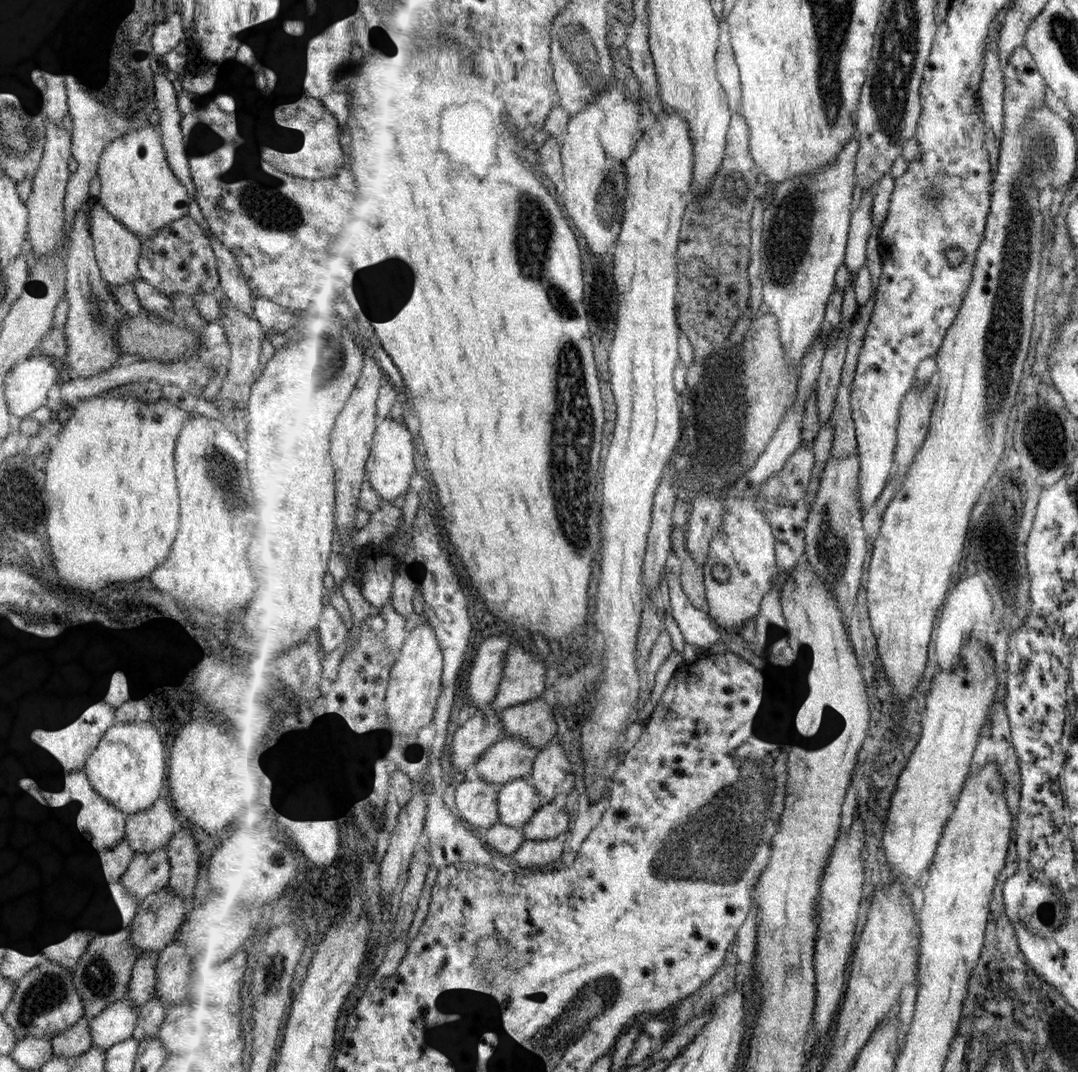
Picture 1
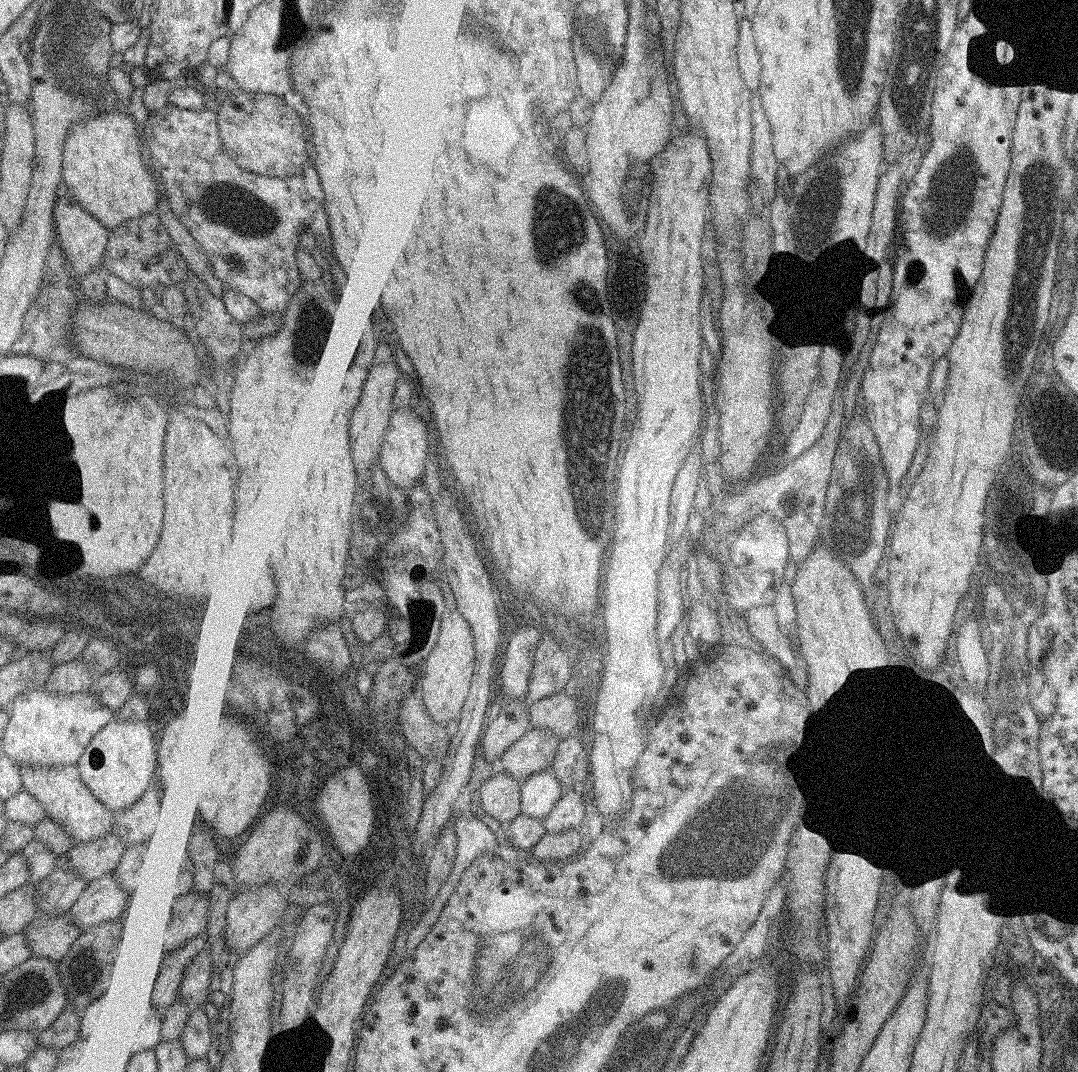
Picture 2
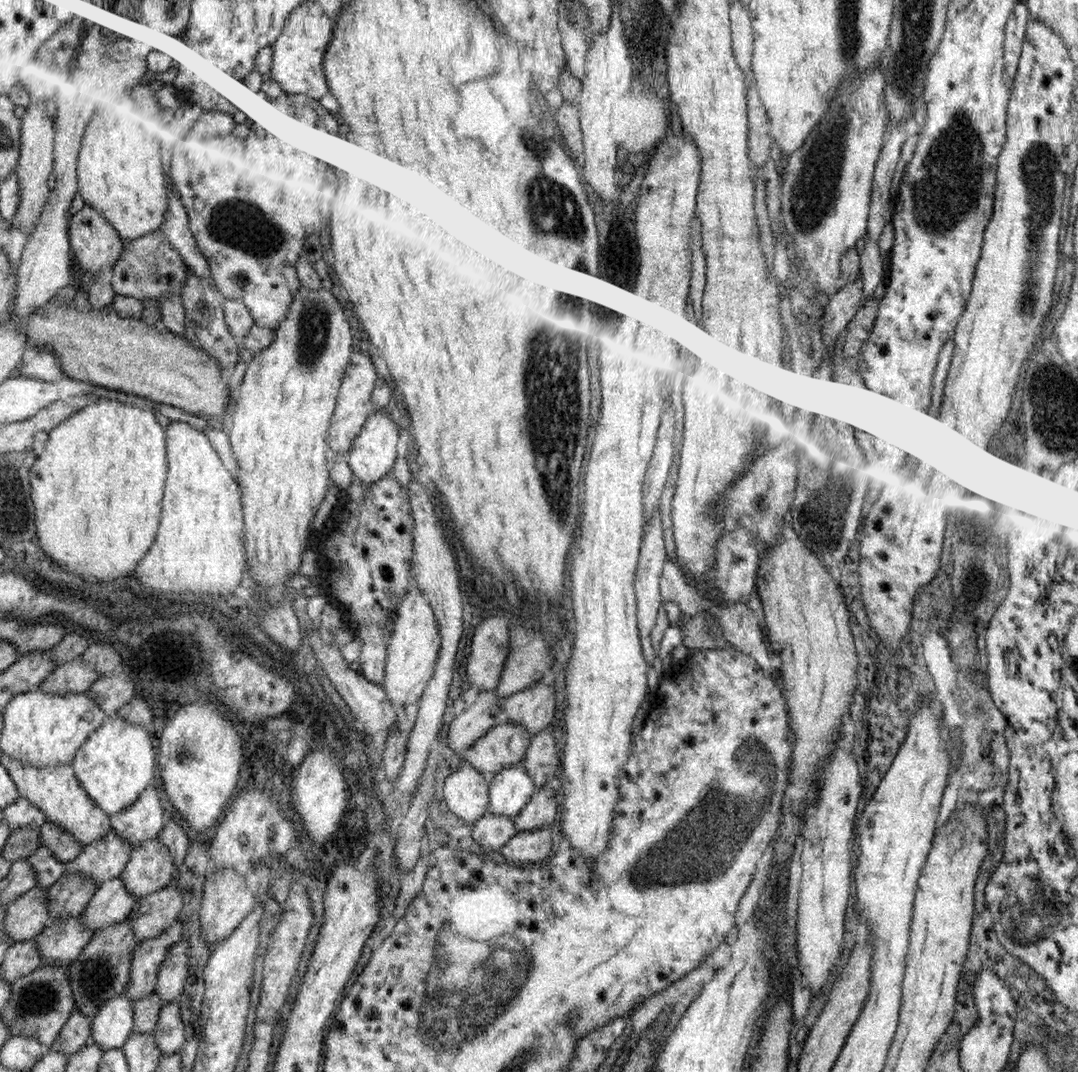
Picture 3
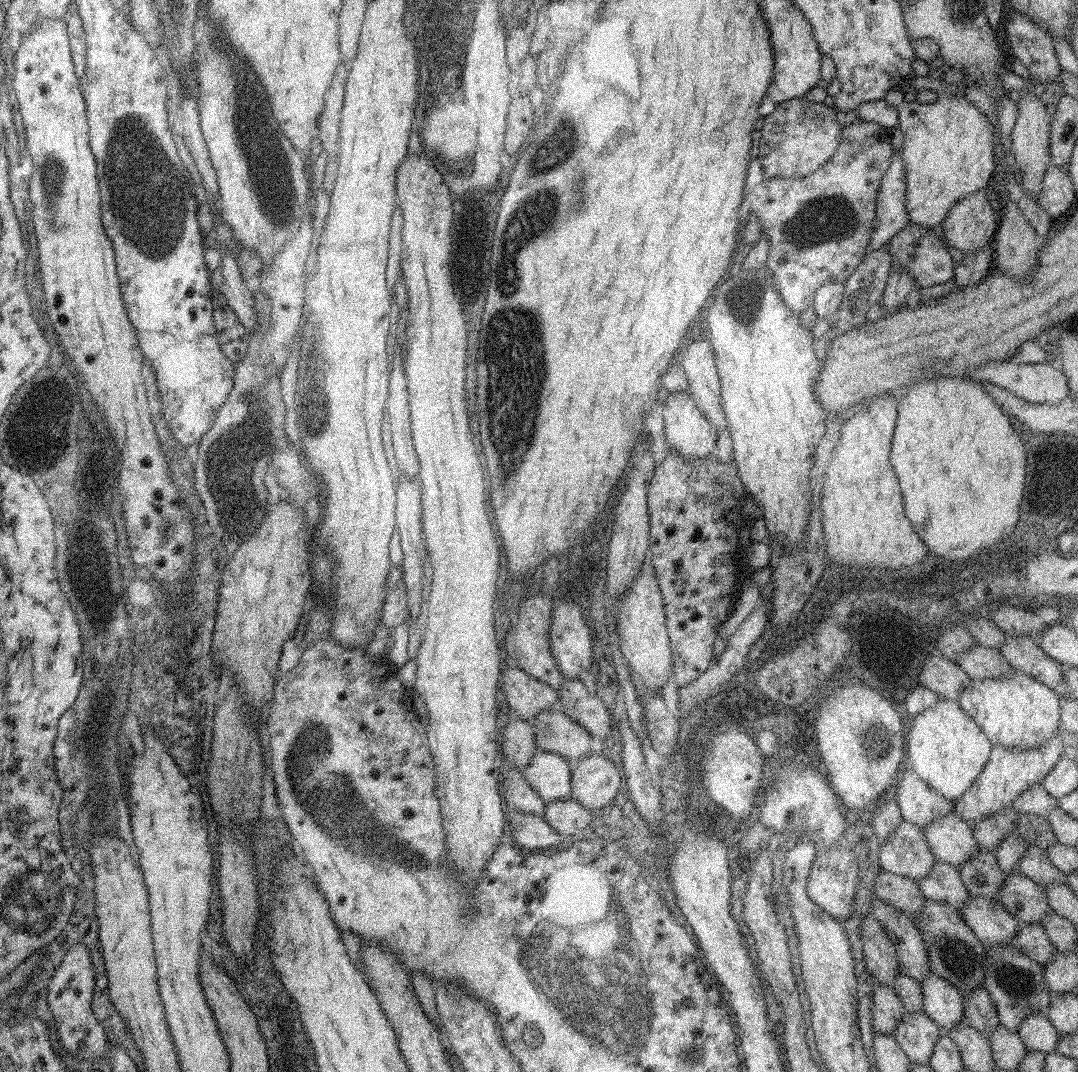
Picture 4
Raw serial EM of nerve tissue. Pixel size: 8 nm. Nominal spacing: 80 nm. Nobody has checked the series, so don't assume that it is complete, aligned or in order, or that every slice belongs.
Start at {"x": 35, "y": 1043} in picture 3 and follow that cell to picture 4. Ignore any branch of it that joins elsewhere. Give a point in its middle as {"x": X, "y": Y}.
{"x": 1037, "y": 1032}

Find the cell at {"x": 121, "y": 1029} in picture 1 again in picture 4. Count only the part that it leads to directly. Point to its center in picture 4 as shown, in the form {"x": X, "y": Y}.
{"x": 945, "y": 1004}

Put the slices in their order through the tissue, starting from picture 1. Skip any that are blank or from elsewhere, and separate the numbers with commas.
1, 2, 3, 4

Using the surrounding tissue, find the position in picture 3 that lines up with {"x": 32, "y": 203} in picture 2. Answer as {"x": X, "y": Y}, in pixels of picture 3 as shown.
{"x": 48, "y": 220}

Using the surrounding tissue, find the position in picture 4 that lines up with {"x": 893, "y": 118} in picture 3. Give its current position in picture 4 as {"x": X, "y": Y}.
{"x": 198, "y": 126}

